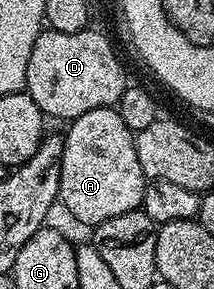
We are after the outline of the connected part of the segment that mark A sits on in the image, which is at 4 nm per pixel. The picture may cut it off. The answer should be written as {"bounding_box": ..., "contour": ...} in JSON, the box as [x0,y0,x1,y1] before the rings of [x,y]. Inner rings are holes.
{"bounding_box":[60,106,147,228],"contour":[[[104,106],[91,112],[83,112],[83,116],[72,119],[68,123],[69,131],[64,131],[65,147],[61,161],[61,193],[60,205],[69,209],[69,214],[77,222],[88,228],[96,228],[101,223],[115,216],[123,216],[123,212],[131,212],[141,205],[141,197],[147,181],[143,168],[139,168],[139,160],[135,152],[135,134],[123,124],[116,108]]]}

